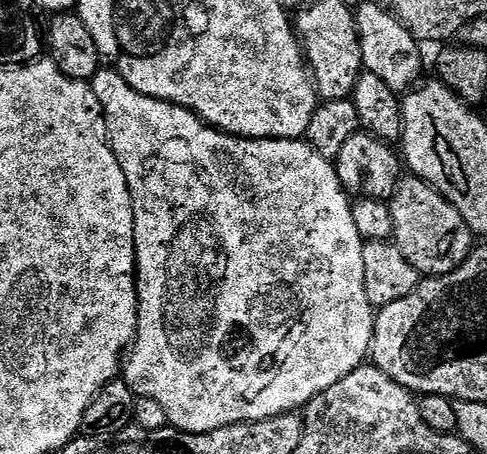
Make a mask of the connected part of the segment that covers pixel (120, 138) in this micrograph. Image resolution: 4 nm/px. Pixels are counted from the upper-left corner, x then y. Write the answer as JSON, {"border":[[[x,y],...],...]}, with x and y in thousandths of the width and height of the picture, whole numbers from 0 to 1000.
{"border":[[[207,148],[185,176],[193,209],[201,209],[201,227],[209,227],[214,238],[214,260],[222,282],[222,311],[230,317],[234,341],[259,385],[259,403],[267,412],[271,432],[271,454],[275,456],[275,544],[279,546],[279,639],[283,641],[283,720],[279,722],[279,749],[267,762],[267,784],[251,804],[251,837],[267,852],[267,861],[277,866],[281,877],[298,874],[316,879],[329,888],[351,943],[368,945],[372,954],[429,954],[441,945],[454,945],[466,936],[495,936],[499,927],[542,927],[548,919],[575,919],[583,910],[622,903],[632,885],[649,877],[655,866],[686,852],[710,826],[719,826],[729,813],[749,802],[764,764],[764,731],[772,718],[772,689],[768,674],[752,650],[752,586],[743,573],[747,551],[747,522],[735,518],[735,500],[727,500],[727,474],[723,471],[725,445],[719,427],[694,394],[688,361],[661,341],[653,341],[630,308],[614,311],[552,311],[548,306],[520,306],[515,302],[485,302],[476,293],[460,293],[454,284],[437,284],[425,275],[415,260],[388,240],[376,240],[372,231],[357,231],[347,222],[326,222],[314,214],[292,209],[251,174],[238,154],[228,148]]]}

